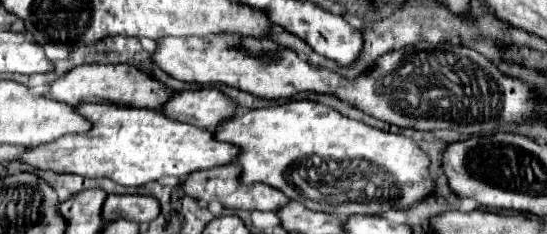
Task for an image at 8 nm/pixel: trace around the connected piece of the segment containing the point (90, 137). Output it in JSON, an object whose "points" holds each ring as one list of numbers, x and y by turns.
{"points":[[83,103,79,113,93,123,93,129,83,135,69,135,55,143,27,149,19,159,39,167,61,173,75,173,83,177,107,177,119,185,139,187,161,179,163,175,185,177,195,171,223,167,237,161,241,149,233,143,215,139,213,133,189,123,173,121,161,111,131,109,111,103]]}

